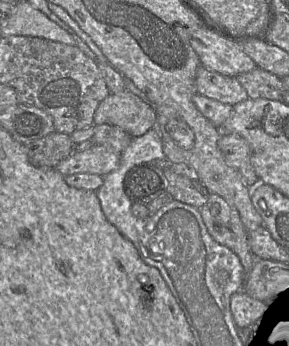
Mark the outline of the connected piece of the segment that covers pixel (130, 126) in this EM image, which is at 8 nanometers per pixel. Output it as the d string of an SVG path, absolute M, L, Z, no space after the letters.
M128 90L109 95L99 104L94 116L94 125L115 125L131 137L145 134L156 121L154 107Z

